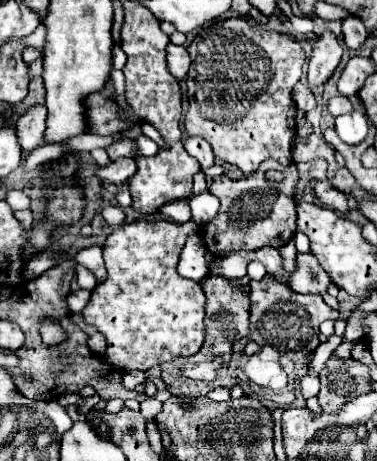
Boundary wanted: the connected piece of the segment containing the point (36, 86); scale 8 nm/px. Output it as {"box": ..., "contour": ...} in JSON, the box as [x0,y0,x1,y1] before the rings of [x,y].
{"box":[20,76,46,114],"contour":[[[34,76],[28,84],[28,96],[26,100],[20,104],[20,114],[24,114],[28,108],[36,106],[36,104],[44,104],[46,102],[46,88],[44,88],[44,78],[42,76]]]}

